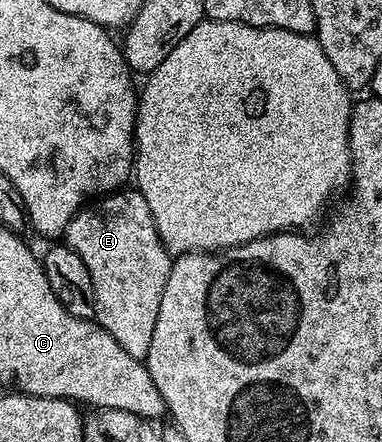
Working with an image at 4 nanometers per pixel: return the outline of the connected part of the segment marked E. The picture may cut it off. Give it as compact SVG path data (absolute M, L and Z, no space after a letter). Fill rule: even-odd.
M126 186L87 203L68 222L64 243L72 250L76 250L84 266L88 266L92 290L96 290L96 323L104 330L108 330L108 334L112 334L112 338L120 342L123 350L127 354L132 354L132 358L145 361L148 345L152 342L152 330L156 330L156 314L160 314L160 298L164 298L164 286L168 282L172 253L166 249L156 230L152 210L148 210L144 194L140 194L137 187Z

